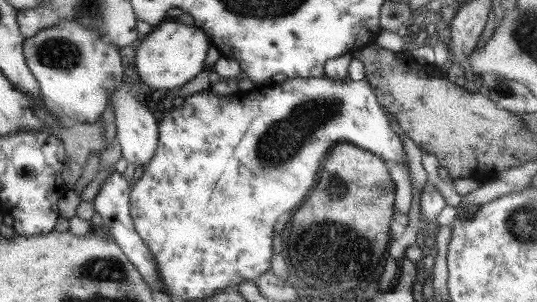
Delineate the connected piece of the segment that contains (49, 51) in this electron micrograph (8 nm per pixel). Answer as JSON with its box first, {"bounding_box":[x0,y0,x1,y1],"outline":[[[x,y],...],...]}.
{"bounding_box":[23,20,123,124],"outline":[[[61,20],[49,27],[44,27],[31,38],[24,38],[23,54],[28,69],[36,78],[40,95],[51,101],[69,122],[71,119],[81,124],[98,122],[109,105],[112,93],[121,83],[123,67],[121,67],[121,61],[119,61],[121,57],[117,49],[105,43],[97,30],[86,28],[75,20]]]}

